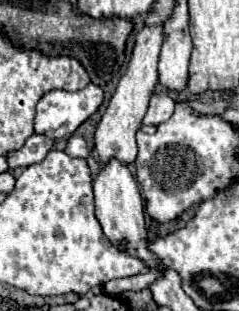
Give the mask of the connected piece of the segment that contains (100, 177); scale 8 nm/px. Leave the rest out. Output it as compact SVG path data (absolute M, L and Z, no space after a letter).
M111 158L99 174L93 180L93 192L95 192L95 216L105 232L105 236L113 242L119 244L121 240L127 240L127 250L145 260L149 266L157 266L157 258L147 250L147 232L145 232L145 214L143 214L143 198L139 192L139 186L135 178L131 176L129 168L119 162L117 158Z

